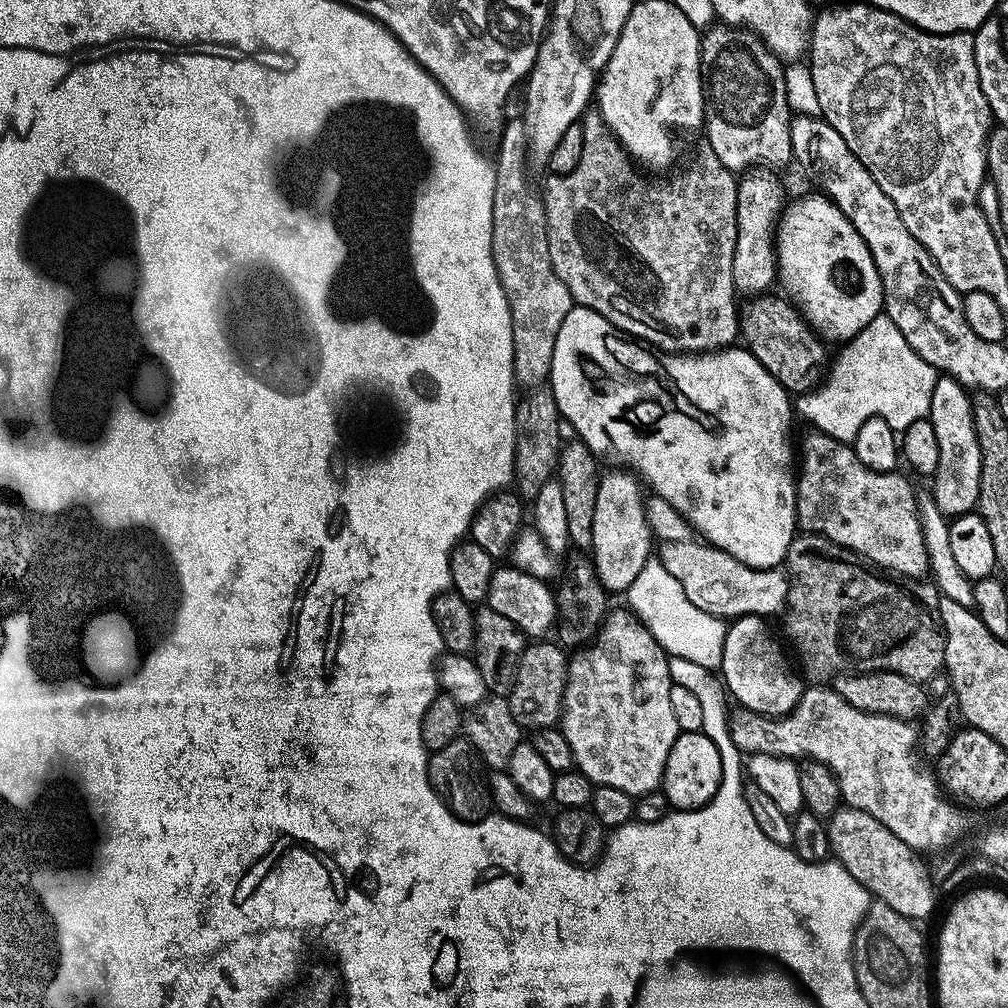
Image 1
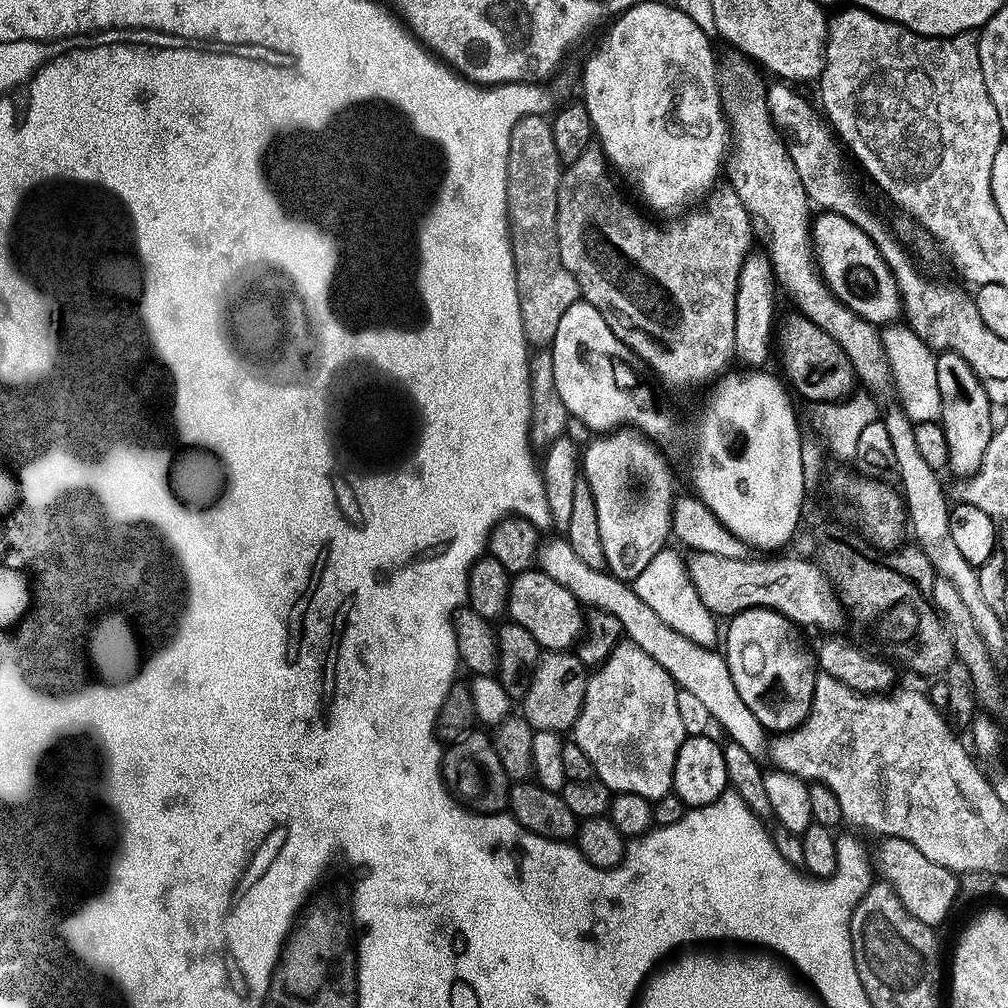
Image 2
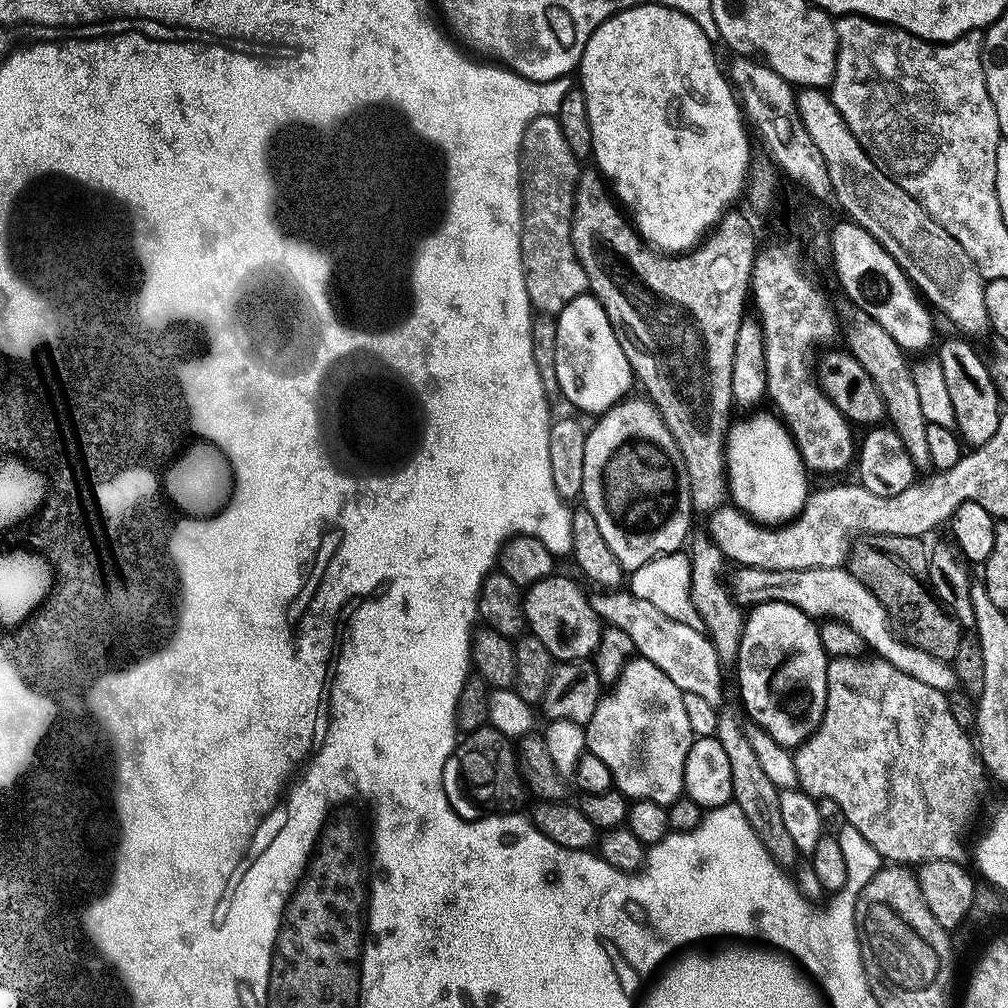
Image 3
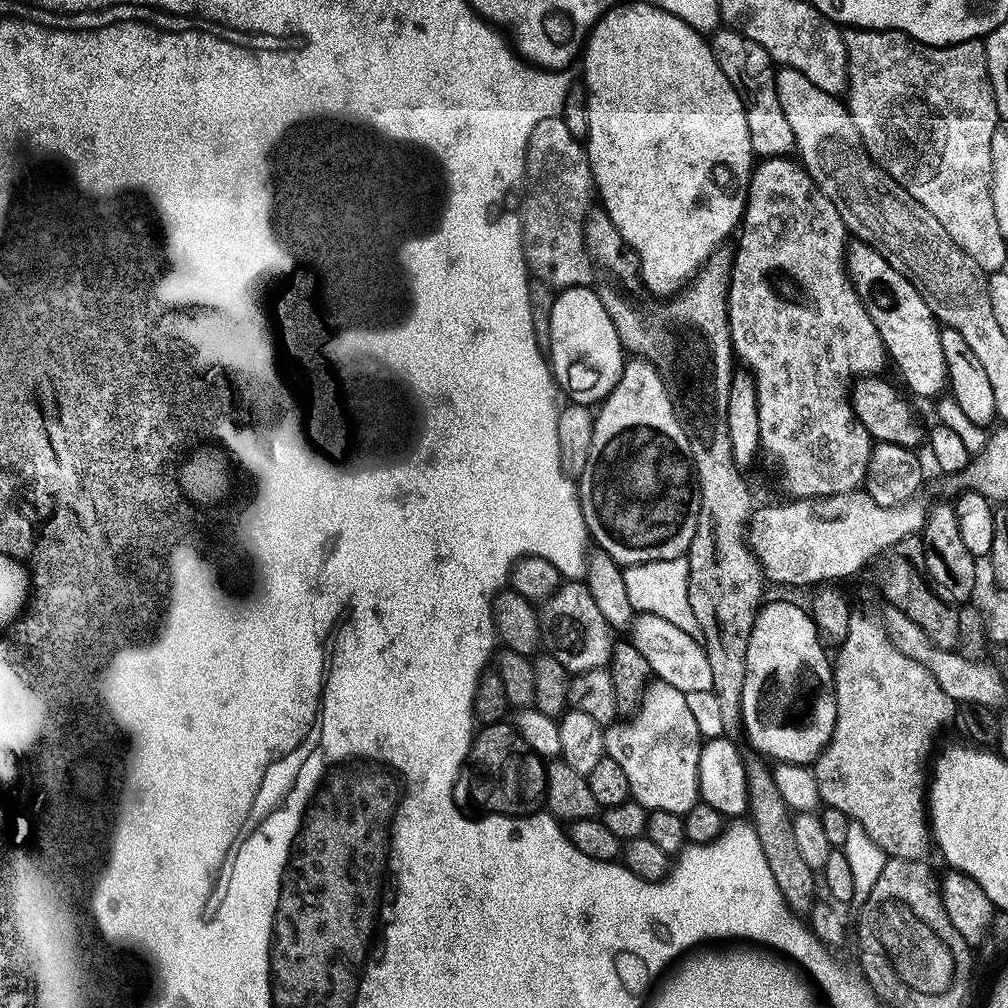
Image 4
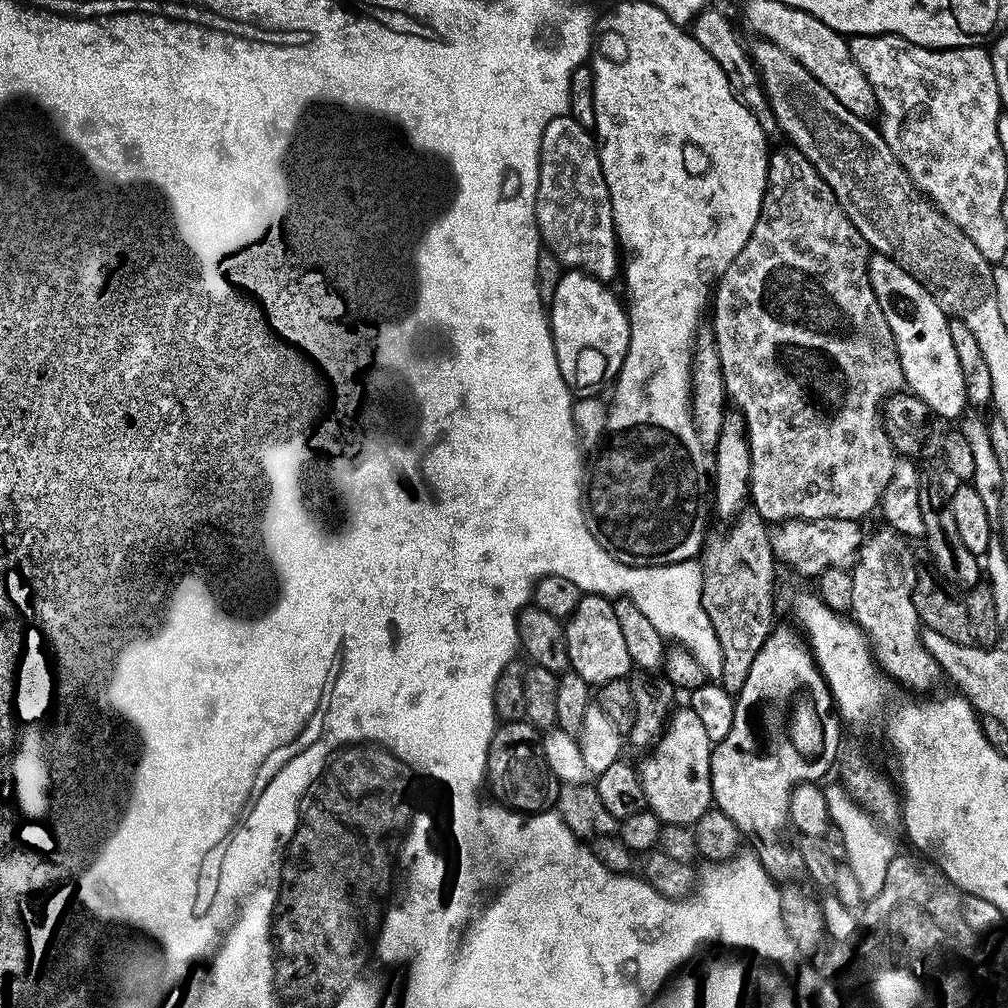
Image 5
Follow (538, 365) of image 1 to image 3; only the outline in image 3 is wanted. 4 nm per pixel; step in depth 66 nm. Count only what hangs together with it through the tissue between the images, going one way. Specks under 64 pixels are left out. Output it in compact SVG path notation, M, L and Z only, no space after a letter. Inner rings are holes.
M539 116L526 126L522 146L520 147L520 170L522 173L522 199L524 201L524 229L520 235L522 262L526 290L537 313L550 312L559 314L574 298L588 292L586 270L578 262L572 245L572 207L576 195L576 184L580 181L582 164L571 152L570 145L562 134L562 127L556 116Z

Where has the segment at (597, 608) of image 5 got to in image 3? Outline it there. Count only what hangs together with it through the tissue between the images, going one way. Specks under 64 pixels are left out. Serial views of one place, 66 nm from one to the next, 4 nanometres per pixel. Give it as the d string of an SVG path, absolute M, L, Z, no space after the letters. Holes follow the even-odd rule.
M547 576L530 585L523 598L527 631L550 650L553 661L584 662L593 655L599 646L602 621L592 608L589 593L584 593L570 577Z

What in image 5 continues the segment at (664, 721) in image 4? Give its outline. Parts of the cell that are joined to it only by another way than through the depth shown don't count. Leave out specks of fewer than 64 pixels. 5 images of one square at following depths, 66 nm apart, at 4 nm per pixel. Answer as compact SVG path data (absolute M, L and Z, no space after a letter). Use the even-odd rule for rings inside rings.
M673 711L658 739L651 745L647 753L649 756L638 764L645 805L659 818L661 825L690 826L713 803L712 783L709 780L713 742L710 738L706 738L703 732L694 730L691 723L680 724L683 720L682 713Z

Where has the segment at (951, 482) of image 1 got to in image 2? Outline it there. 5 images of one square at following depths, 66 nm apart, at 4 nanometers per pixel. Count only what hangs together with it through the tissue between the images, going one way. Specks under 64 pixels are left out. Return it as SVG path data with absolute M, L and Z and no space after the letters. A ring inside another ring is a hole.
M941 352L936 357L938 370L938 394L942 394L942 410L939 423L944 425L946 446L948 447L947 471L959 478L973 476L980 469L982 458L992 440L994 423L992 424L992 408L994 402L988 396L970 362L953 352Z

